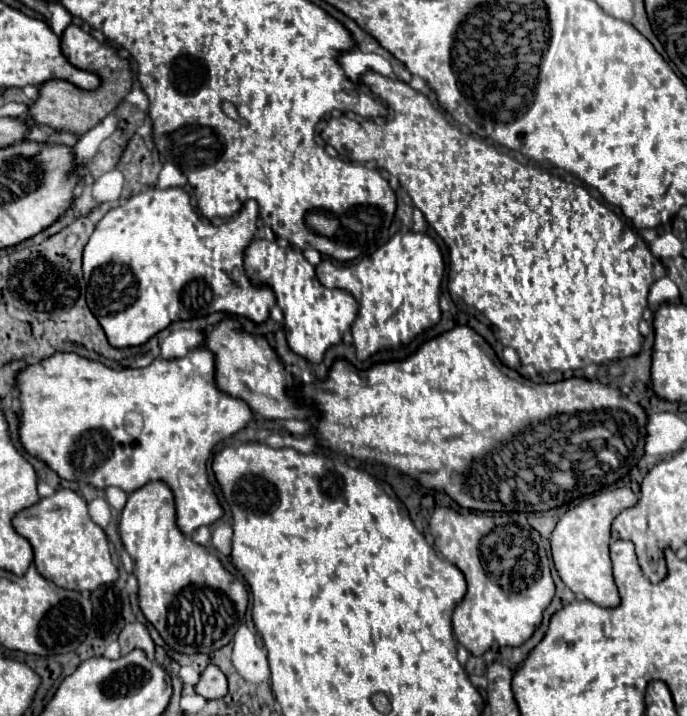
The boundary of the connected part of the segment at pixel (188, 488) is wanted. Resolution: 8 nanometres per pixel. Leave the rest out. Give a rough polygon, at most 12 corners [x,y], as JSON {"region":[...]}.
{"region":[[215,354],[19,374],[21,442],[61,478],[159,478],[187,536],[223,508],[217,442],[253,420]]}

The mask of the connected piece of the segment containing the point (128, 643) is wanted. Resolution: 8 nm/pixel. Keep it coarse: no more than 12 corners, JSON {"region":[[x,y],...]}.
{"region":[[141,622],[127,624],[119,634],[121,654],[135,648],[149,658],[155,656],[155,644]]}

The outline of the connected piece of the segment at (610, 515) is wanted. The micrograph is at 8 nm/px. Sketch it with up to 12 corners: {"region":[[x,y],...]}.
{"region":[[607,490],[567,510],[551,534],[561,580],[619,606],[609,558],[615,516],[637,504]]}

